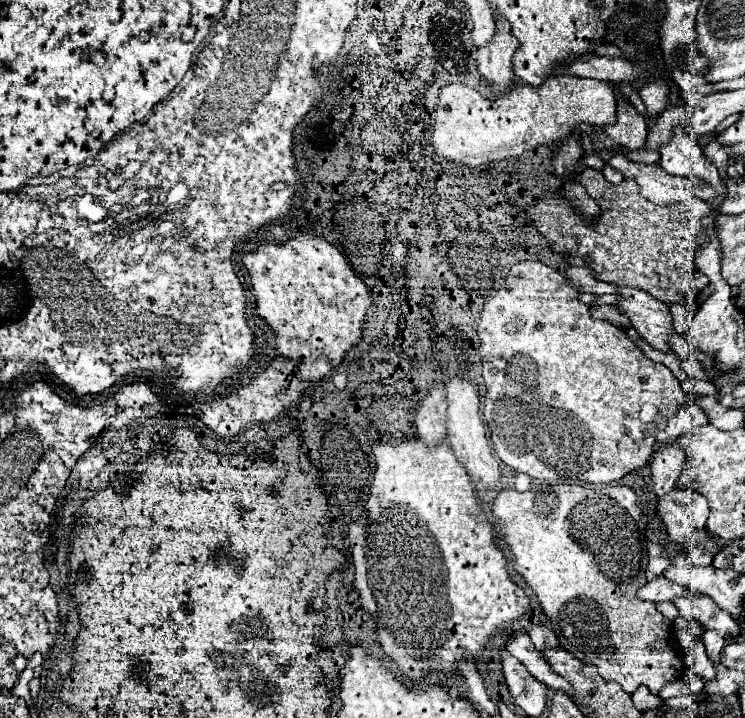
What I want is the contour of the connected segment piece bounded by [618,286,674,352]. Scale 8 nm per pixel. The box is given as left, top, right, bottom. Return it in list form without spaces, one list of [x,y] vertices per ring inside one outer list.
[[[622,286],[620,292],[622,300],[618,302],[618,308],[630,318],[632,326],[638,330],[638,334],[656,350],[670,350],[670,336],[674,334],[672,326],[672,314],[668,306],[656,298],[652,298],[644,290]]]

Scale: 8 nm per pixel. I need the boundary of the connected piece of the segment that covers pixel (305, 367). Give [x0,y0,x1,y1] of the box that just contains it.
[242,236,372,382]

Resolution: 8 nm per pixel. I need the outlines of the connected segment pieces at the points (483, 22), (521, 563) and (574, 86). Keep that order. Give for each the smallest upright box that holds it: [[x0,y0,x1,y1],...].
[[472,6,496,50],[492,482,684,694],[432,74,622,168]]

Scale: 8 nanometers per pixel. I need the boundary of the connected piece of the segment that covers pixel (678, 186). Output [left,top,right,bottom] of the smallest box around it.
[608,150,716,204]

